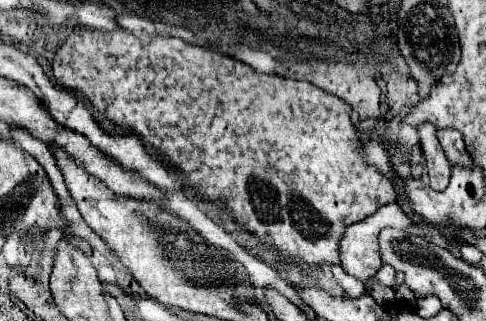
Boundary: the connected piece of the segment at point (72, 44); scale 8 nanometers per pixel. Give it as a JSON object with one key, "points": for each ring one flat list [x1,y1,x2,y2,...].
{"points":[[124,28,114,32,74,30,58,48,52,72,60,86,84,94,100,114,138,132,174,168,182,168,194,194,226,206,238,224,246,226,262,244,276,248,286,260,302,260,308,266,340,264,338,244,344,230,356,218,368,218,380,206,396,200,392,184,362,160,348,104,310,82,258,74,230,56,186,44,180,38,142,42]]}

